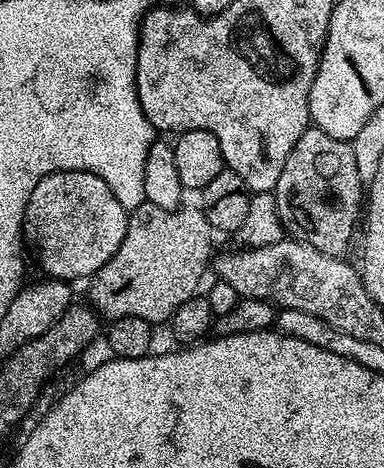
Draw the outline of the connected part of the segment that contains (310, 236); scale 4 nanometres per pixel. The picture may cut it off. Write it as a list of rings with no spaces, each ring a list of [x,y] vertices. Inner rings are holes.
[[[309,127],[294,143],[294,151],[286,159],[286,167],[282,167],[282,175],[278,175],[278,183],[274,190],[276,214],[282,223],[285,234],[291,240],[309,245],[331,257],[343,258],[352,236],[357,236],[358,226],[362,221],[362,210],[366,205],[366,189],[359,181],[357,164],[351,144],[342,139],[334,139],[334,135],[326,135],[326,131]],[[316,189],[320,195],[328,195],[334,201],[332,209],[316,209],[312,215],[310,195]]]

